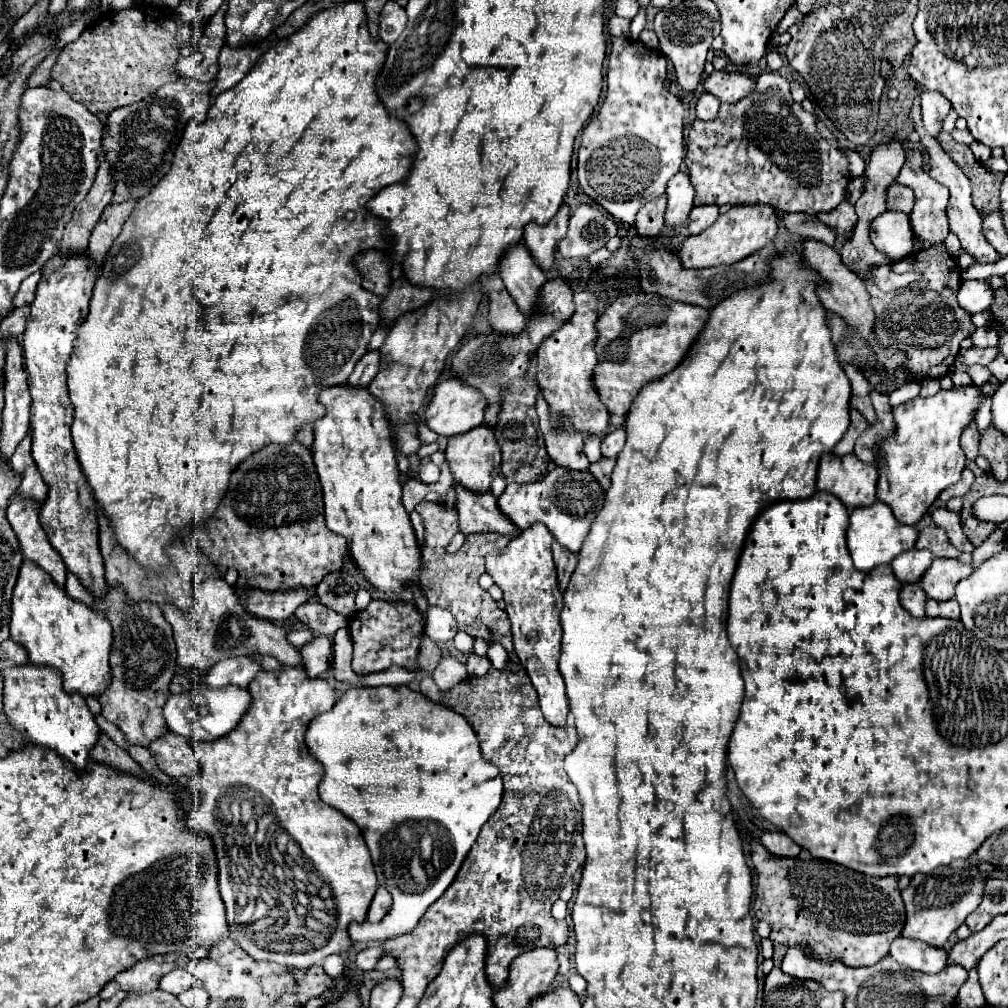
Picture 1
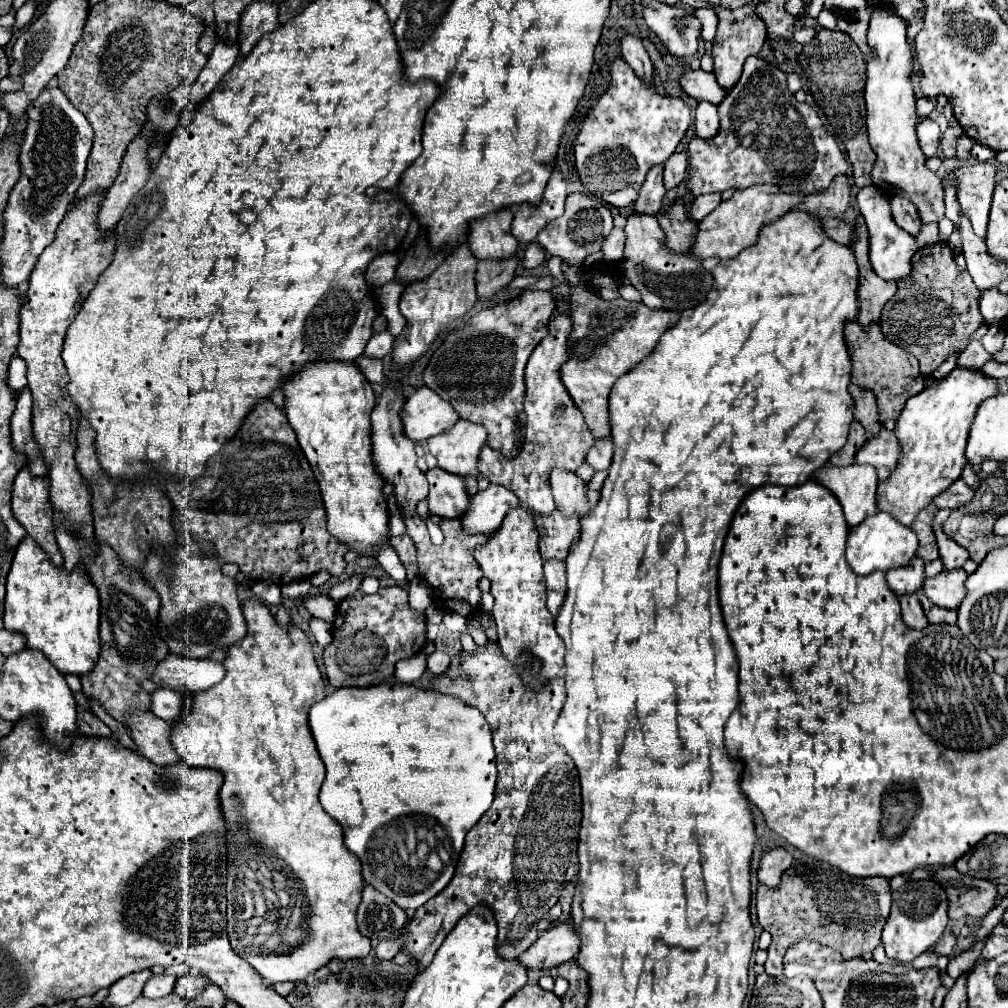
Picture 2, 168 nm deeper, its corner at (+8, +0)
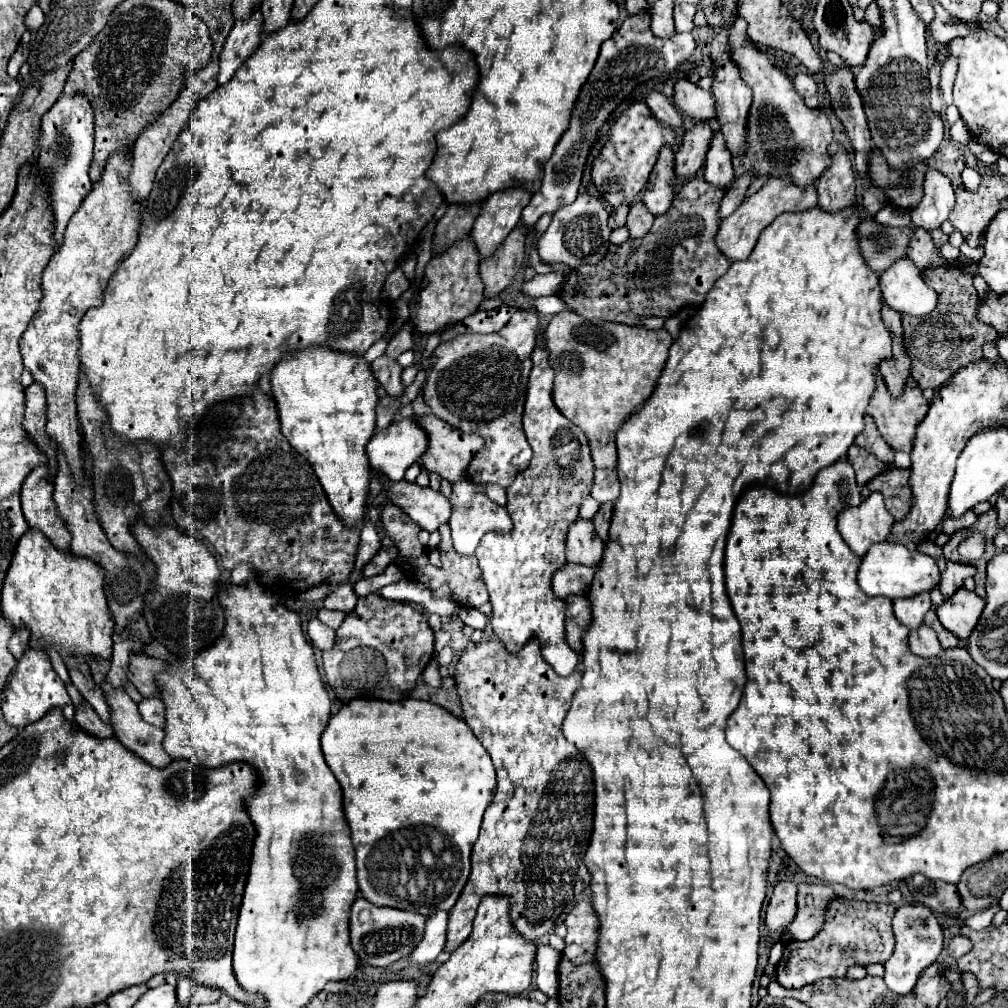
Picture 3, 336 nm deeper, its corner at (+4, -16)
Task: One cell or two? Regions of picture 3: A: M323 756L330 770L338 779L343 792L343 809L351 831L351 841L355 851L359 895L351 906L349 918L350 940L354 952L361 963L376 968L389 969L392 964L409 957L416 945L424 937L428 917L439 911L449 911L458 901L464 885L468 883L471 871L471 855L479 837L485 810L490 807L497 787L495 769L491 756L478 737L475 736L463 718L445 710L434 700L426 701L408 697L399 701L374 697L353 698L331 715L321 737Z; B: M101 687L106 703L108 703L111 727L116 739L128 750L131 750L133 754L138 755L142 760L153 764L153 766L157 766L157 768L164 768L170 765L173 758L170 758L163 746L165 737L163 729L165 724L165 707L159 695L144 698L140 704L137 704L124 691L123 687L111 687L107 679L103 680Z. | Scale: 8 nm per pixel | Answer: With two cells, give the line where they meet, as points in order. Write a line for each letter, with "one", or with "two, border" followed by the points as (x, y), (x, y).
A: two, border (359, 894), (375, 905), (417, 911), (427, 917)
B: two, border (137, 704), (140, 715), (146, 721), (152, 725), (162, 727)

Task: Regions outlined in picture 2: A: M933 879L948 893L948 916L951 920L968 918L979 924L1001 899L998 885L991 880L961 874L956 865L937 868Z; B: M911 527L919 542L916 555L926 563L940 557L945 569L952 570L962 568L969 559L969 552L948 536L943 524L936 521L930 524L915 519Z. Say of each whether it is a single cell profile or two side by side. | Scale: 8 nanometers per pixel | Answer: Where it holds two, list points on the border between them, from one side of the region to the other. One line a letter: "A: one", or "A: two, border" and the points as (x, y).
A: one
B: two, border (931, 524), (935, 540), (940, 556)

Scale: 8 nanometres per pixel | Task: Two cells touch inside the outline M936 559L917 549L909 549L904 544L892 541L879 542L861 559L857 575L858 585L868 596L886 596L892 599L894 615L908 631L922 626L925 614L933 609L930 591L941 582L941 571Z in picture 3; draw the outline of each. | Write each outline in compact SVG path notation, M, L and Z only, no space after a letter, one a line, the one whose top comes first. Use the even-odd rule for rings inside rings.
M892 541L879 542L871 546L870 551L861 559L857 575L858 585L868 596L886 596L895 601L929 593L941 582L941 571L936 559L917 549L909 549L904 544Z
M930 593L897 599L893 601L894 615L908 631L914 631L922 626L928 610L933 609L930 599Z

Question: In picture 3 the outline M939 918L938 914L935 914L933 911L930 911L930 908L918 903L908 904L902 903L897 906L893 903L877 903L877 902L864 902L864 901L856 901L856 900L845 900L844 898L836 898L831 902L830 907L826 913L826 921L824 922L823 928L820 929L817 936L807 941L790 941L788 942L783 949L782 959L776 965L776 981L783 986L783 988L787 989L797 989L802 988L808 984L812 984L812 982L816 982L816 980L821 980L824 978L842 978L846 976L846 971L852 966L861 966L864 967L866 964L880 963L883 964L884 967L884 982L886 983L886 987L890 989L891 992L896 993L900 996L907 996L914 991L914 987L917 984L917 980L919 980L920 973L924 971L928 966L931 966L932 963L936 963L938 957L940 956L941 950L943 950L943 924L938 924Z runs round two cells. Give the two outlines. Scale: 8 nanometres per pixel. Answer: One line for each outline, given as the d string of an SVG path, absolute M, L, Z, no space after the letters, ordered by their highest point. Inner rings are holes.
M836 898L826 913L826 921L817 936L807 941L790 941L776 965L776 981L787 989L802 988L824 978L842 978L852 966L883 964L892 956L895 937L891 926L897 905Z
M902 903L892 917L892 929L895 937L895 949L892 956L883 963L884 982L891 992L907 996L914 991L920 973L932 963L936 963L943 950L943 924L938 924L938 914L918 903Z

